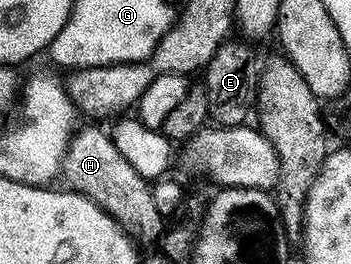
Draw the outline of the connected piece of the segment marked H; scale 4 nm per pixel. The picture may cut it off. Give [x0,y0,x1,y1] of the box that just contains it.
[62,127,166,244]

